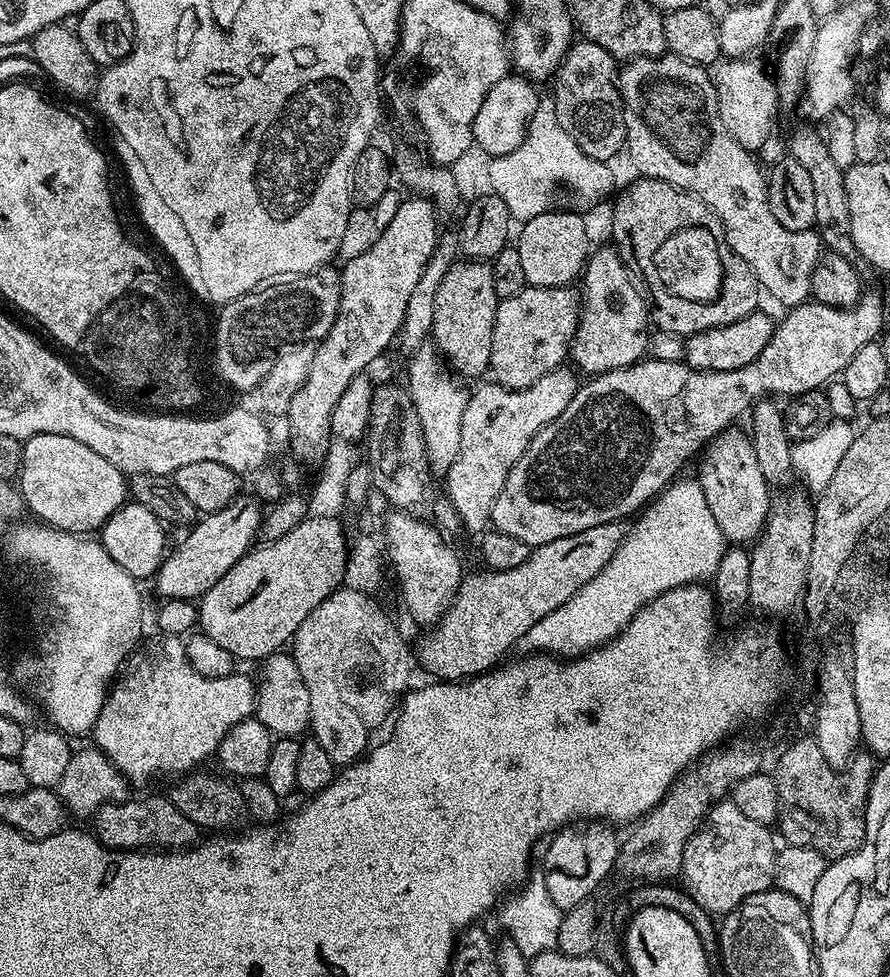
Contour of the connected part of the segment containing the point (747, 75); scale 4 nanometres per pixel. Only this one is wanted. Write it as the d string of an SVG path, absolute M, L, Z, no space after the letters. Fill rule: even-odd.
M728 58L715 69L716 105L722 118L722 126L747 152L759 153L763 144L774 134L772 123L776 120L776 81L764 73L756 58ZM721 67L721 68L720 68ZM720 68L720 69L719 69Z

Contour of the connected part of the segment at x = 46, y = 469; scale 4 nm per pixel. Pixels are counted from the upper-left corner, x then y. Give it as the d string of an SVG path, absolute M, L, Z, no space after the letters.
M38 434L23 441L23 446L18 496L37 521L63 532L92 534L129 499L125 473L106 462L102 454L94 454L90 446L74 442L66 434Z

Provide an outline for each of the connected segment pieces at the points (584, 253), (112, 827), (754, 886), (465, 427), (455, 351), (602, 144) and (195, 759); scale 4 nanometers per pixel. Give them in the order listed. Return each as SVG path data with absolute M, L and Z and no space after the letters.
M549 210L537 217L523 221L520 237L515 237L514 246L525 272L525 285L534 288L567 288L572 279L583 273L588 263L588 228L576 212L555 212Z
M167 795L129 798L122 804L103 804L94 817L94 835L106 848L117 850L187 850L197 843L198 829Z
M721 802L710 809L708 817L700 825L700 831L692 835L690 842L686 842L682 869L682 880L685 880L683 883L686 885L687 891L692 893L694 899L707 912L727 914L739 908L754 894L769 891L773 887L776 879L778 844L772 841L772 836L768 832L771 831L765 825L746 818L746 814L742 814L742 810L738 810L738 806L734 803Z
M561 366L538 378L538 382L529 388L504 388L495 382L487 382L469 395L468 405L462 414L460 453L446 474L446 495L465 533L489 531L494 502L498 502L498 494L502 494L502 486L510 470L514 470L518 458L526 454L534 437L547 424L554 422L566 406L570 406L578 387L575 375L577 373L571 367Z
M468 258L463 262L453 262L450 270L446 270L446 278L442 278L442 286L438 286L434 294L434 322L430 338L457 377L480 376L489 371L497 303L491 263Z
M577 39L556 67L551 84L552 108L556 111L554 120L578 144L583 154L590 158L612 162L619 152L621 155L625 151L628 131L624 125L624 110L620 103L618 60L611 53L588 39Z
M157 635L157 640L141 643L124 661L112 681L108 696L98 714L90 736L95 747L110 758L110 762L127 778L129 785L144 784L159 776L179 777L197 771L203 760L217 755L220 743L238 722L249 719L256 711L257 685L248 676L233 674L226 678L206 678L190 666L184 640L179 636Z

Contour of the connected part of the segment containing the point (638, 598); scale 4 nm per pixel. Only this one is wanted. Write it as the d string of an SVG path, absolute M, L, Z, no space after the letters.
M677 479L668 485L655 500L651 501L639 513L637 522L633 528L627 529L624 540L618 546L618 550L614 554L614 558L610 558L610 562L606 562L606 566L602 566L602 570L598 574L594 574L594 578L590 578L590 582L586 582L586 586L582 586L582 590L578 590L578 594L574 594L574 598L570 598L570 602L562 602L562 606L558 606L558 610L550 610L550 614L546 614L546 618L542 618L542 622L538 622L535 626L530 626L529 632L521 638L519 647L525 648L523 651L528 654L551 654L557 658L575 658L584 655L585 652L591 652L592 649L600 647L602 644L614 639L616 635L634 618L634 614L638 614L638 610L642 606L649 604L654 598L658 598L666 590L674 590L683 584L699 584L708 582L715 577L718 566L722 562L722 556L726 547L726 541L722 530L718 526L718 522L714 522L714 514L710 514L710 506L706 506L706 494L702 494L702 486L699 479L684 480Z

